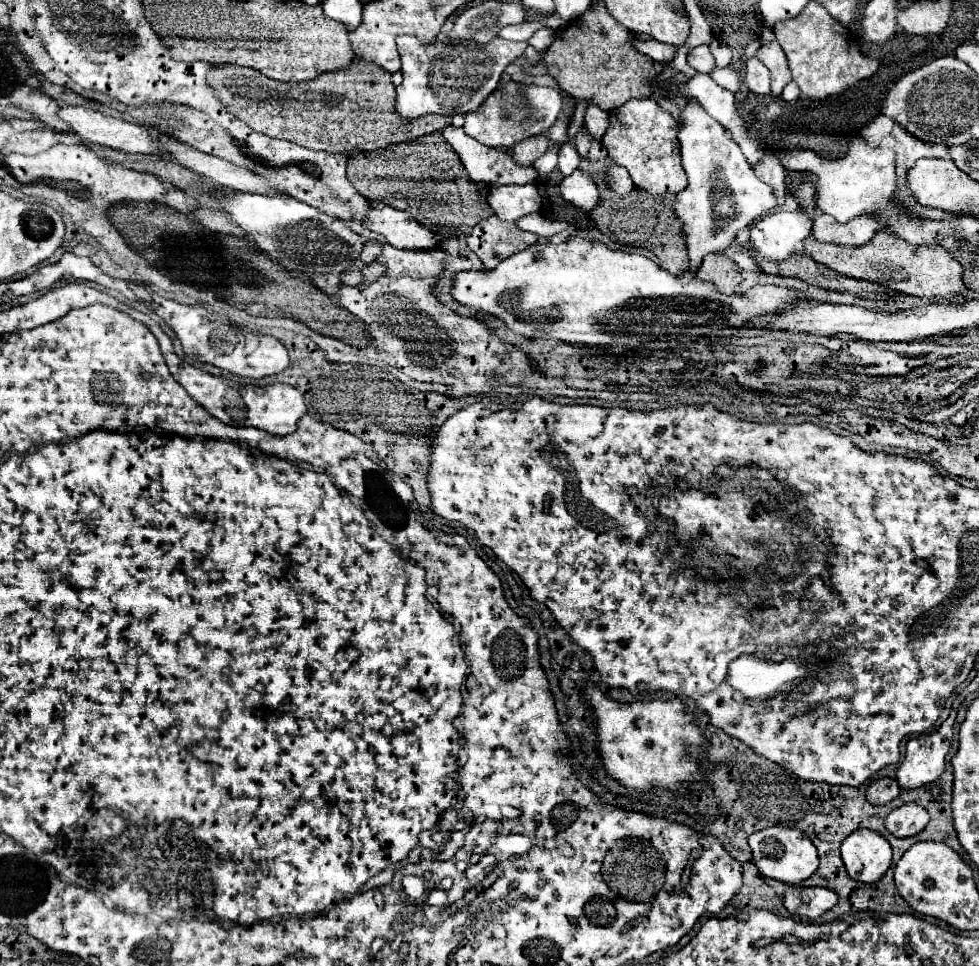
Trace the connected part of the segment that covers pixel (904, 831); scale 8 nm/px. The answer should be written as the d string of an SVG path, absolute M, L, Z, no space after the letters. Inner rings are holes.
M903 804L895 808L887 818L885 818L885 828L897 836L897 838L907 838L919 834L929 822L929 814L923 806L919 804Z

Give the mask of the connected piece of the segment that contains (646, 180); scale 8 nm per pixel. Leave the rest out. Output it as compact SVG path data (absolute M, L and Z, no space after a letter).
M631 98L621 108L613 108L609 128L603 134L603 146L609 158L625 166L637 188L647 190L653 196L663 196L667 192L681 192L687 188L687 176L681 166L681 146L679 146L679 124L651 98Z

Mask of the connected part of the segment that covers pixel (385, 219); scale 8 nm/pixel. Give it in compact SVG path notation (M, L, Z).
M373 206L363 216L363 226L381 234L391 246L401 250L431 250L437 248L437 240L431 230L421 226L409 212L395 210L391 206Z

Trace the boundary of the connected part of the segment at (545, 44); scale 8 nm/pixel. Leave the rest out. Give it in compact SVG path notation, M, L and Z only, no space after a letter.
M541 28L541 30L537 30L537 32L535 32L527 42L529 42L529 46L533 46L535 50L545 52L545 50L553 44L553 40L555 40L555 30Z

